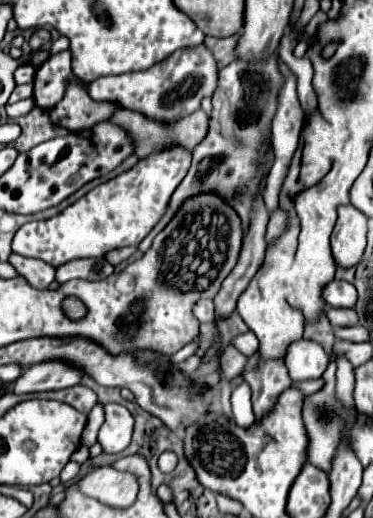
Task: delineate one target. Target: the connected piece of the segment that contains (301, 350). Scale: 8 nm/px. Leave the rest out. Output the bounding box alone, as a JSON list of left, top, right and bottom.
[285,340,329,380]

